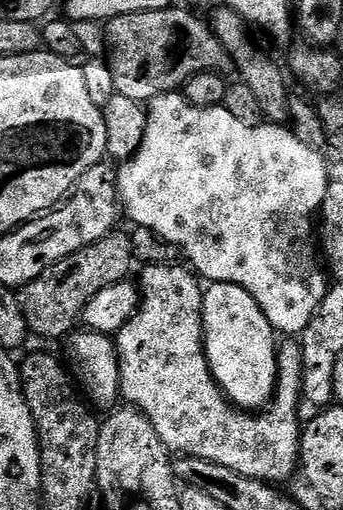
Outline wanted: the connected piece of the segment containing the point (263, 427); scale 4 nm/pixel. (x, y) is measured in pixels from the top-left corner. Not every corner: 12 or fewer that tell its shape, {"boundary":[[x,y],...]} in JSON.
{"boundary":[[151,265],[119,392],[172,454],[259,481],[301,465],[302,344],[262,411],[219,388],[204,286]]}

